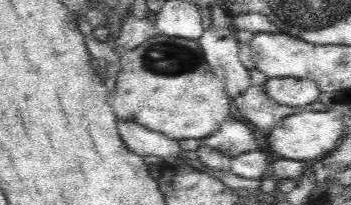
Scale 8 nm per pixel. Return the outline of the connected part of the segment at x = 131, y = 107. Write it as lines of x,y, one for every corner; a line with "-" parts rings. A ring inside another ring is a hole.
156,35
120,56
120,71
112,93
112,106
118,119
135,121
145,129
175,140
213,135
230,115
225,82
209,67
198,40

